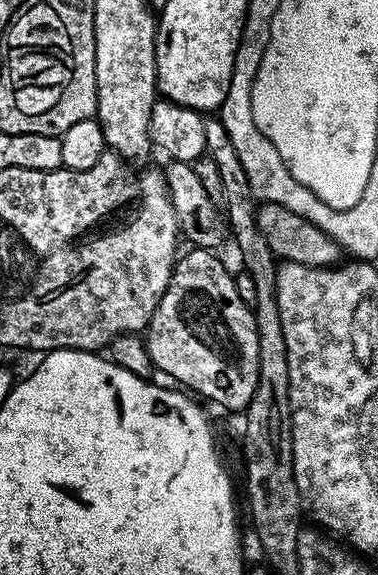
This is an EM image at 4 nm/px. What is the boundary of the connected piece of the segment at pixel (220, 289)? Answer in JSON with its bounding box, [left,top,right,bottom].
[144,247,260,413]

